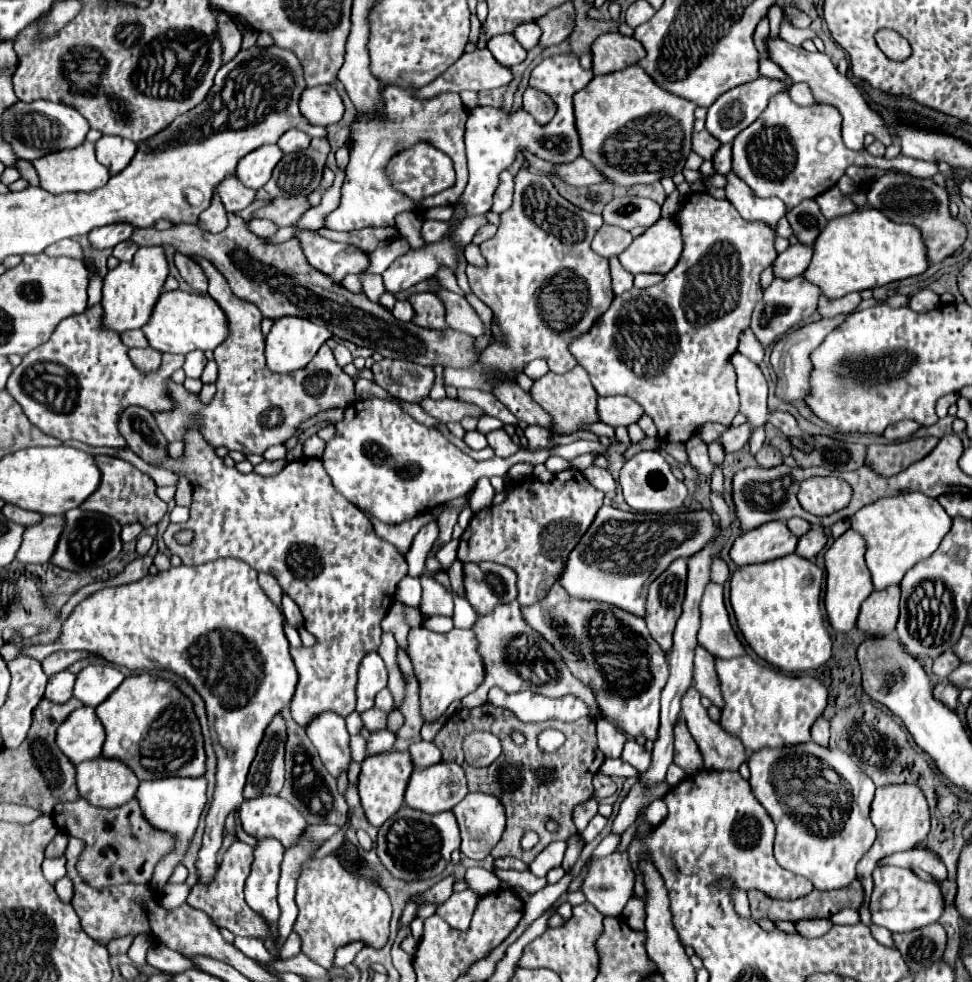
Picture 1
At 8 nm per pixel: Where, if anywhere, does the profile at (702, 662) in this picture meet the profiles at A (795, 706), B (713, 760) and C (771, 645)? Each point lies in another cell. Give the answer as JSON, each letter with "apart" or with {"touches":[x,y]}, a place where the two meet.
{"A":{"touches":[719,683]},"B":{"touches":[697,689]},"C":"apart"}

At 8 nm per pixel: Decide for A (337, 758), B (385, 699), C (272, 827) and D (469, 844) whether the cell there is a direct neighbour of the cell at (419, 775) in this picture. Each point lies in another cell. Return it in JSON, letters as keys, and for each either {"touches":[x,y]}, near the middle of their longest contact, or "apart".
{"A":"apart","B":"apart","C":"apart","D":{"touches":[459,801]}}

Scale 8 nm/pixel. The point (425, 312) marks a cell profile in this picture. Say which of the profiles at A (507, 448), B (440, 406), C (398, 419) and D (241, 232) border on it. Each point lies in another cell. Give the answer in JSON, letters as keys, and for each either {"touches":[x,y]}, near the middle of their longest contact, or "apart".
{"A":"apart","B":"apart","C":"apart","D":{"touches":[428,327]}}

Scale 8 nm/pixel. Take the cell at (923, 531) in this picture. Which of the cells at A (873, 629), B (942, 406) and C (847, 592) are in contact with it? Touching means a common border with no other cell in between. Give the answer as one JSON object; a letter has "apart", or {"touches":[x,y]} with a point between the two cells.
{"A":{"touches":[886,586]},"B":"apart","C":{"touches":[864,556]}}

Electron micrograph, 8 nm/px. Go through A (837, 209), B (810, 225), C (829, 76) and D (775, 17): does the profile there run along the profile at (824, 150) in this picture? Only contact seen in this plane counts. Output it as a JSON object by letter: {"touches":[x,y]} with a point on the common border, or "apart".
{"A":{"touches":[825,191]},"B":{"touches":[800,202]},"C":{"touches":[840,127]},"D":"apart"}

